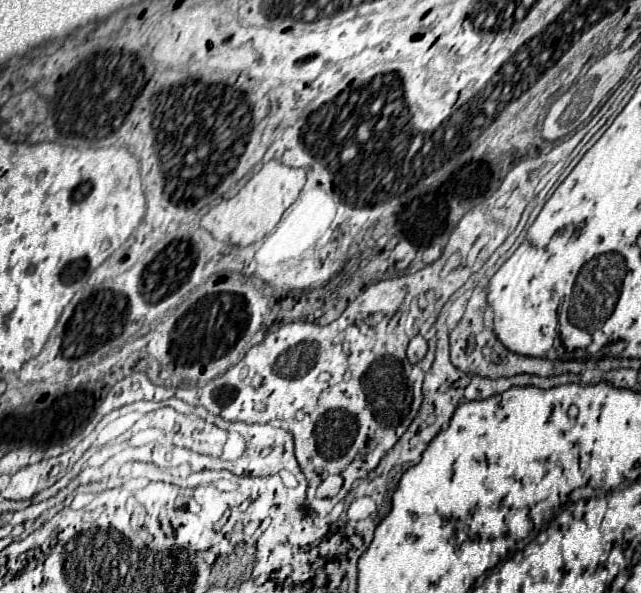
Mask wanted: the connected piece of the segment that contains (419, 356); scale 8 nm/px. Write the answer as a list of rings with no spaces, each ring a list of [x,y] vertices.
[[[416,335],[416,337],[410,341],[410,345],[408,345],[406,357],[408,357],[410,363],[418,363],[418,361],[424,359],[424,355],[426,355],[426,341],[424,341],[424,337]]]

